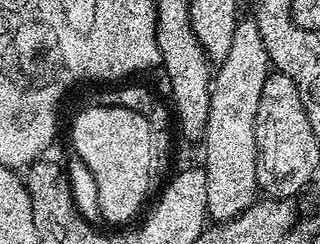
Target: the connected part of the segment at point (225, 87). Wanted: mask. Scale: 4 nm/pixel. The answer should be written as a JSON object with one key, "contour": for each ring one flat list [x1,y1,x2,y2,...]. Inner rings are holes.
{"contour":[[252,17,241,18,234,29,234,45,218,65,212,81,210,113,204,126,206,205,213,220,223,221,241,215,258,199,258,149,256,118,262,85,270,73,270,64,258,25]]}

